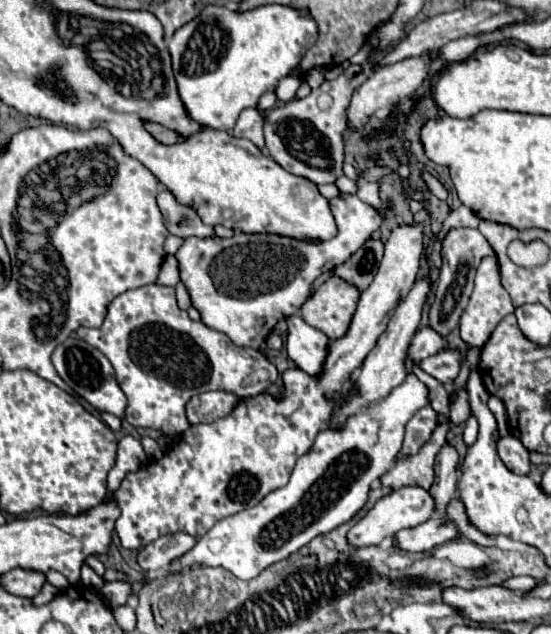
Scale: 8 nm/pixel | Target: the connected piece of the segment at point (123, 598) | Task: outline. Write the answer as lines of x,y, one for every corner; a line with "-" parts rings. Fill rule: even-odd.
107,581
99,593
103,601
113,609
113,607
127,605
133,595
133,589
131,589
131,583
125,583
125,581

